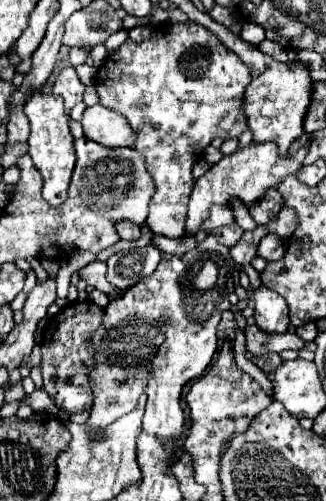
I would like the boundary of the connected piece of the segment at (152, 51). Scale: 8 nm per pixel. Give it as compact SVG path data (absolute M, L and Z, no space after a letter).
M188 20L178 22L168 28L154 28L150 38L144 42L126 42L116 54L112 54L104 66L104 76L96 80L96 92L100 104L122 114L136 134L134 148L146 158L146 168L156 184L156 194L150 202L150 214L146 218L146 226L166 238L182 238L186 228L186 208L188 196L192 192L194 176L192 166L200 160L204 148L214 138L236 138L246 128L246 116L242 112L244 92L250 80L248 66L228 50L214 32L208 28Z

